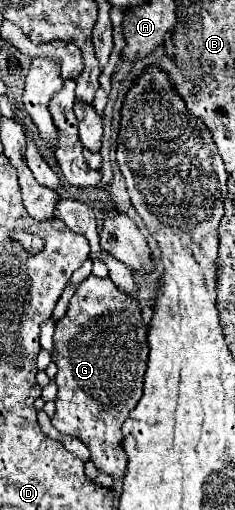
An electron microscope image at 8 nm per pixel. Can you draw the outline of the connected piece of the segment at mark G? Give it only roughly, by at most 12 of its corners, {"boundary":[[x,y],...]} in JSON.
{"boundary":[[85,279],[55,329],[51,419],[123,477],[149,357],[139,303]]}

